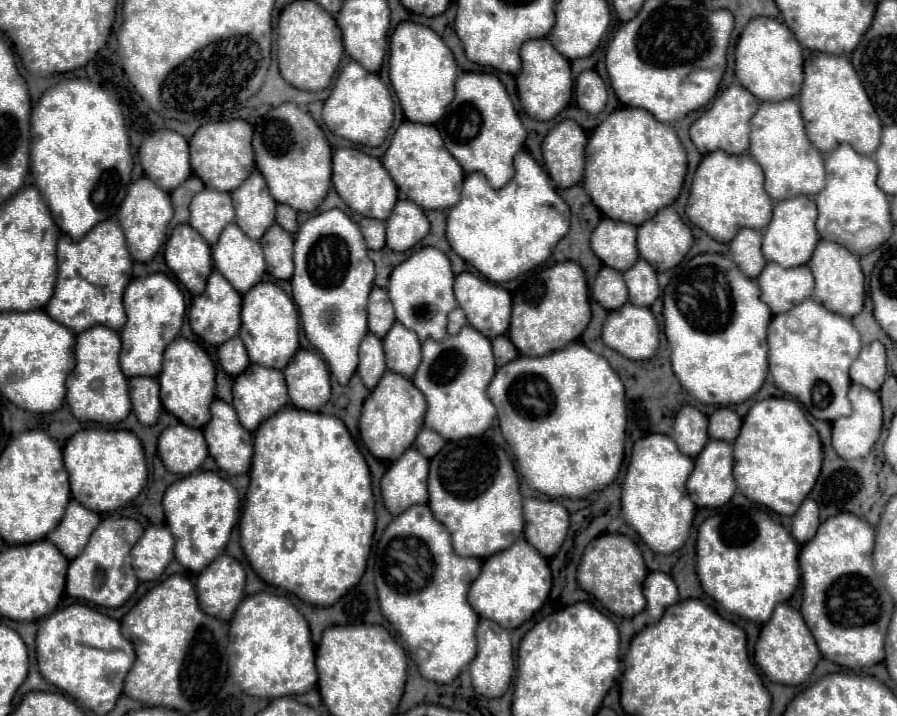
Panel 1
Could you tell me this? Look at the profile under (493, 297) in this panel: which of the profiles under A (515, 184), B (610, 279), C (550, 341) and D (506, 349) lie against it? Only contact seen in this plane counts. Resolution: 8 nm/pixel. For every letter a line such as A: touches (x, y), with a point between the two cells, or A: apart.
A: touches (486, 278)
B: apart
C: touches (511, 313)
D: touches (499, 334)

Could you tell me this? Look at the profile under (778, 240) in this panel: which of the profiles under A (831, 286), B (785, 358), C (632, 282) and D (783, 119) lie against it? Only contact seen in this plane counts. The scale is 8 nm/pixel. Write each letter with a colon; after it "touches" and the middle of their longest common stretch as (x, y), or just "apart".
A: touches (813, 251)
B: apart
C: apart
D: touches (794, 196)

